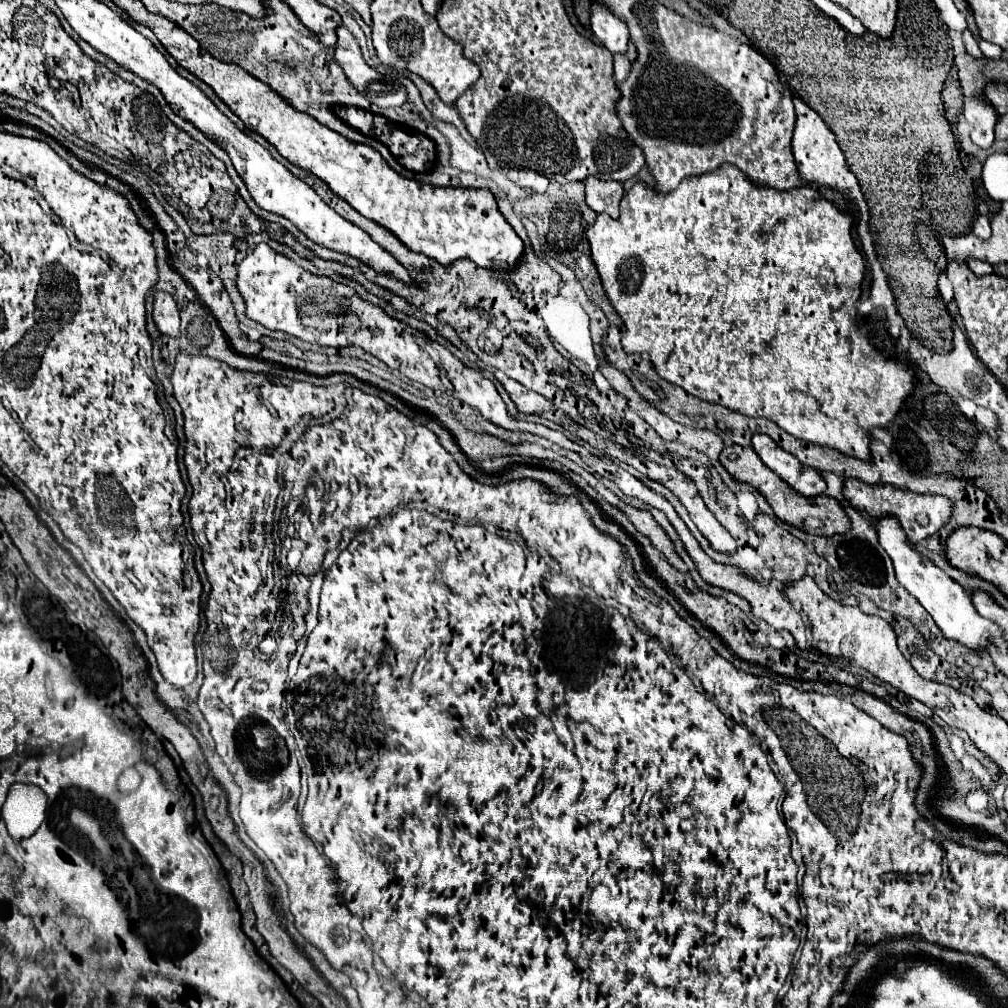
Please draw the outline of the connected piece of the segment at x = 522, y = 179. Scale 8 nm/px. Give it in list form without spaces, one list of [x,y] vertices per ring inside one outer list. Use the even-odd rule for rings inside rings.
[[[507,170],[507,178],[531,192],[545,192],[549,180],[533,170]]]

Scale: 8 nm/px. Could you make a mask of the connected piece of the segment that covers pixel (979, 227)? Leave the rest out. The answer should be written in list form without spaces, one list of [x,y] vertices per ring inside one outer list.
[[[979,216],[975,220],[975,226],[973,226],[973,232],[979,236],[979,238],[989,238],[991,236],[991,226],[989,226],[989,216]]]

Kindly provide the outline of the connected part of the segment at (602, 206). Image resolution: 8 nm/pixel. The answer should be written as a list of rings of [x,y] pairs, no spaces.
[[[599,178],[585,180],[585,202],[597,214],[619,218],[619,202],[623,198],[621,182],[603,182]]]

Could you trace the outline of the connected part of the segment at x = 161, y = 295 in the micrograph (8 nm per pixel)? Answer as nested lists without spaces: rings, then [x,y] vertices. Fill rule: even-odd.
[[[153,292],[153,322],[162,335],[179,337],[179,310],[169,292]]]

